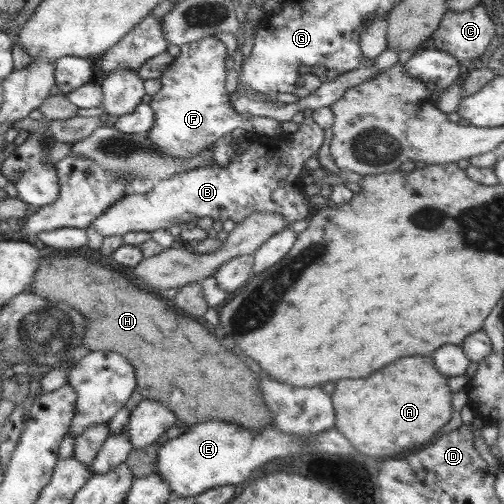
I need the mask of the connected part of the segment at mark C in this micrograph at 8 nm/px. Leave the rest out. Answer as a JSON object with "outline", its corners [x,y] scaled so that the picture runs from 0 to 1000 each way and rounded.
{"outline":[[[944,10],[927,22],[887,18],[867,62],[855,73],[861,95],[881,99],[917,129],[952,115],[994,56],[972,36],[962,10]]]}

